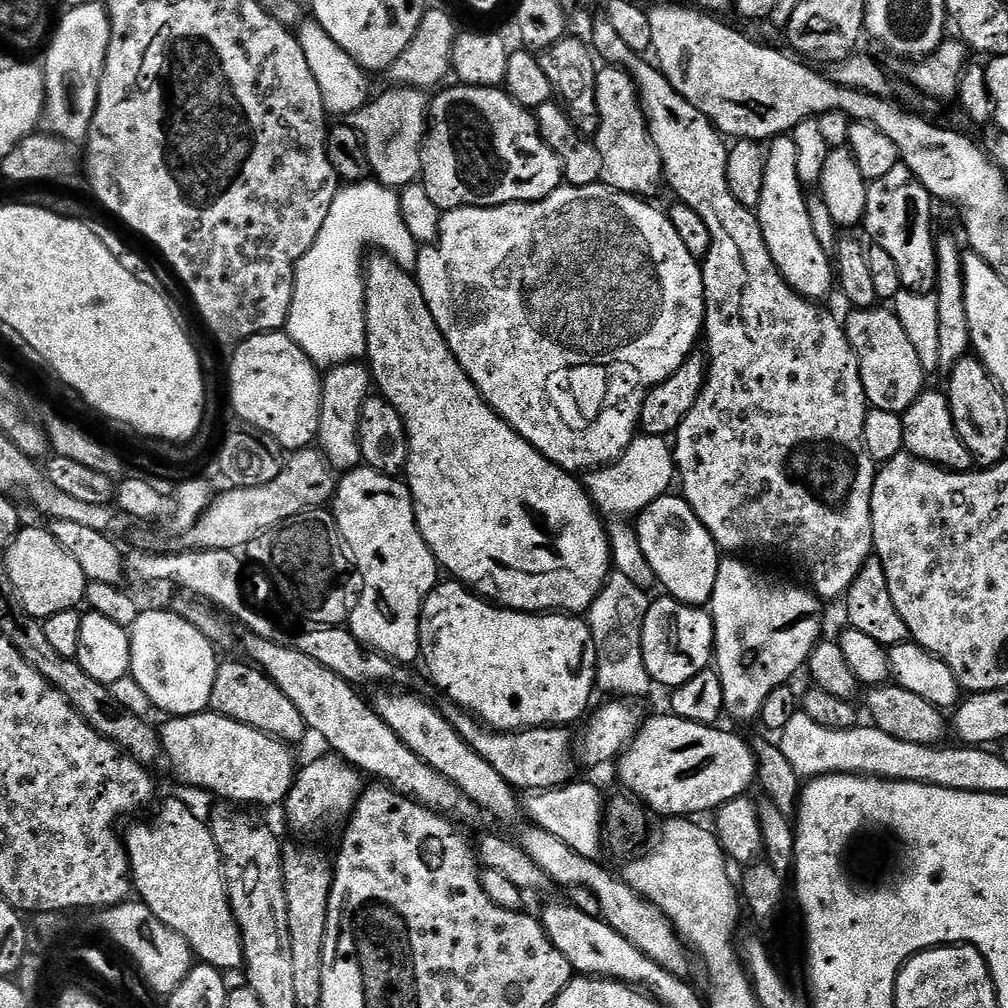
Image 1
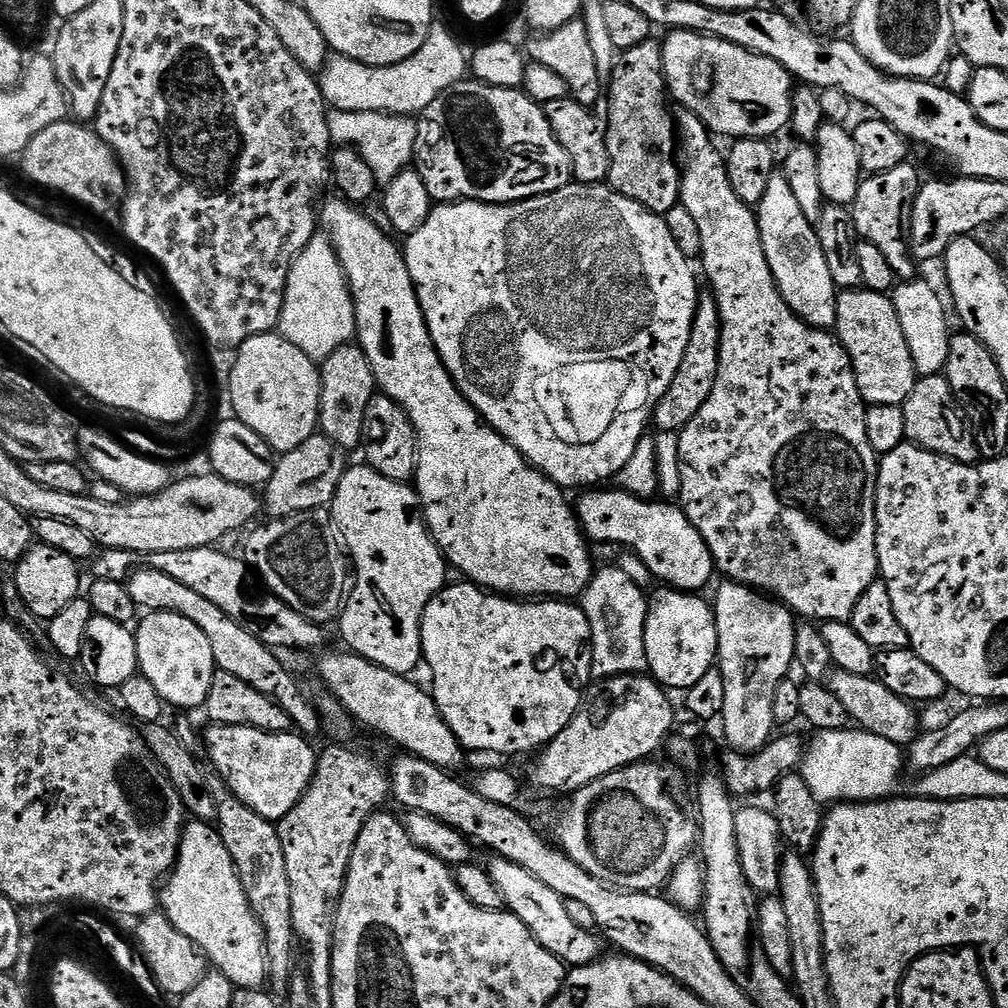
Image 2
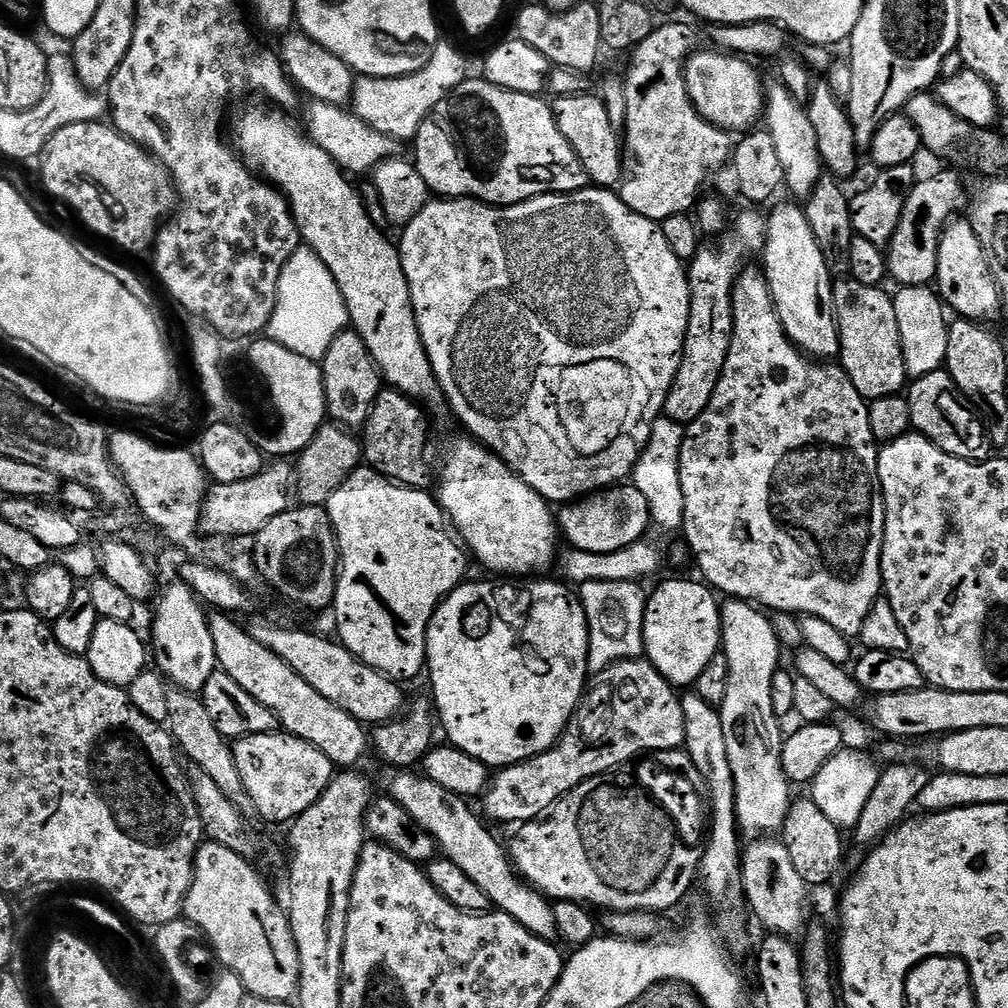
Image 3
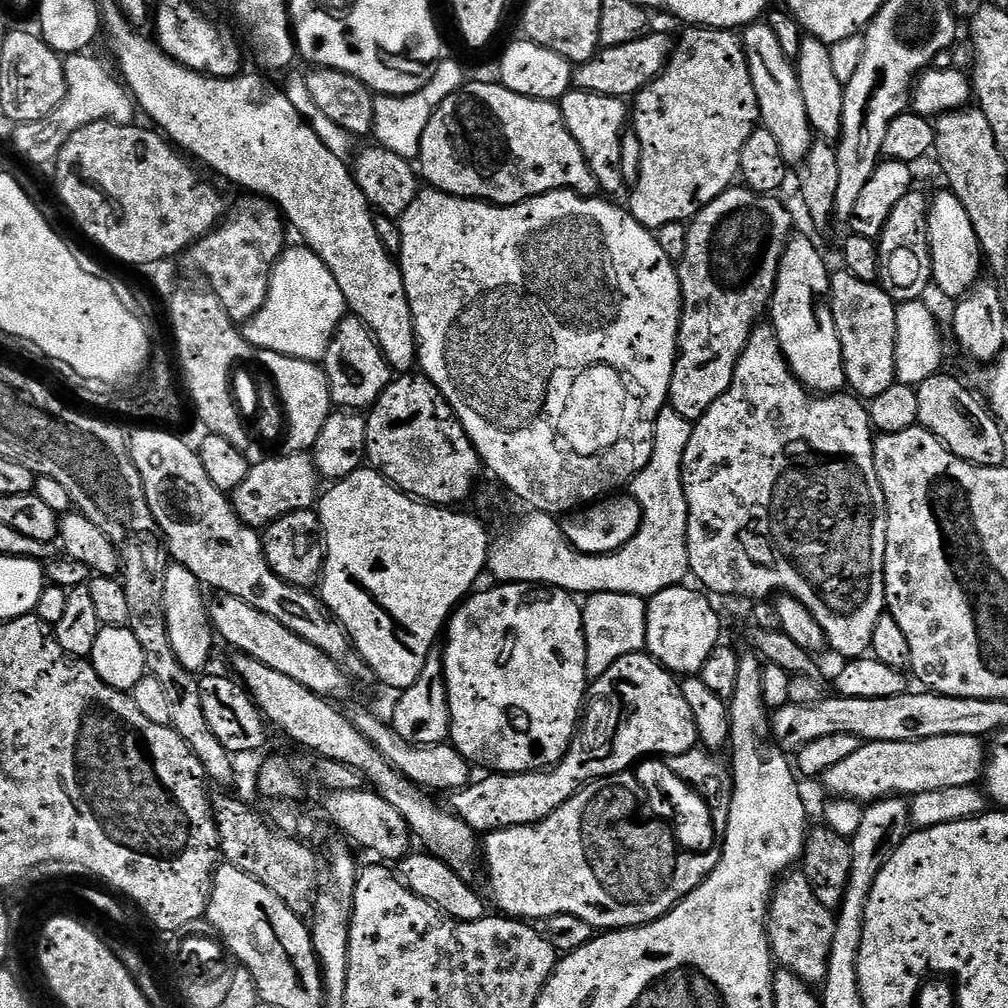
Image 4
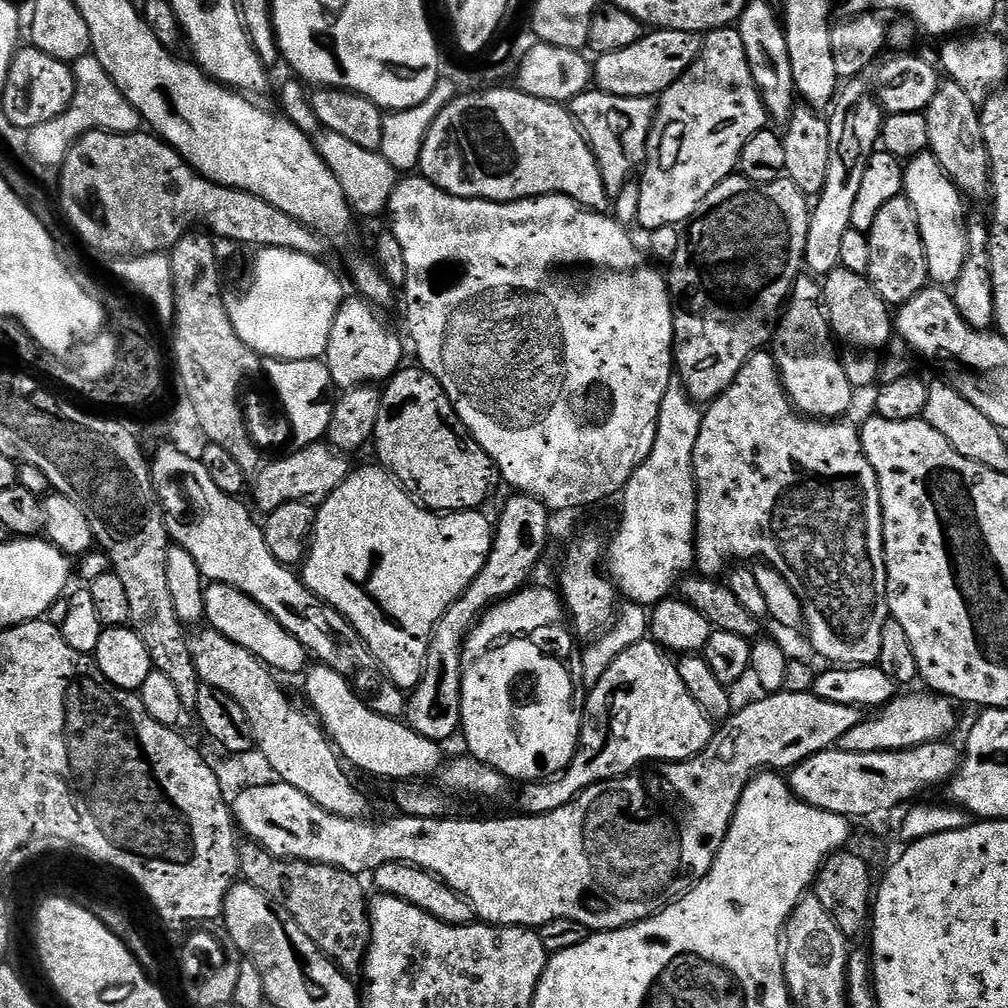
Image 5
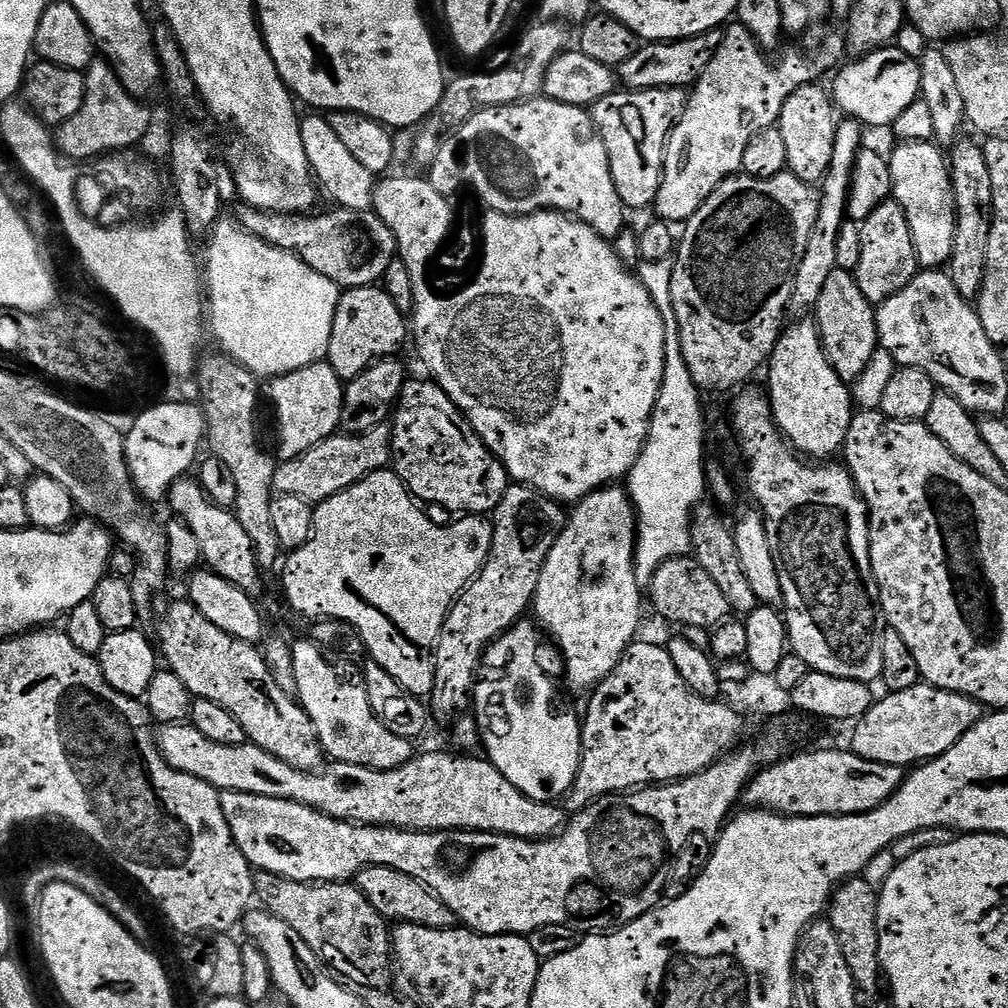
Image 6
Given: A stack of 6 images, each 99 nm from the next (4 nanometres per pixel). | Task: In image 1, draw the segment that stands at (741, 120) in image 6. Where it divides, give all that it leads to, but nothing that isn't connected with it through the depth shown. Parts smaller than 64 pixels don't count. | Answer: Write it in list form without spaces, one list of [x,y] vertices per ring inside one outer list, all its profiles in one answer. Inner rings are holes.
[[[604,66],[596,73],[596,93],[598,94],[598,130],[594,137],[598,146],[598,154],[602,154],[601,181],[615,192],[628,192],[632,196],[652,198],[664,180],[662,158],[658,154],[658,146],[650,138],[648,123],[640,105],[640,95],[636,93],[636,84],[632,75],[619,66]]]

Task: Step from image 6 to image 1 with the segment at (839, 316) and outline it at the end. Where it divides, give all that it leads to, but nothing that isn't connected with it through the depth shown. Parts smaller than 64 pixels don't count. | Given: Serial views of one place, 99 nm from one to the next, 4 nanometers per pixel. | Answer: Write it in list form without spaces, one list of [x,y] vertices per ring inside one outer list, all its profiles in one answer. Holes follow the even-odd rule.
[[[888,306],[857,308],[849,311],[848,320],[843,321],[844,332],[858,358],[862,374],[862,386],[869,405],[878,410],[890,410],[901,414],[925,391],[926,373],[922,362],[918,362],[902,322],[898,322],[895,311]]]

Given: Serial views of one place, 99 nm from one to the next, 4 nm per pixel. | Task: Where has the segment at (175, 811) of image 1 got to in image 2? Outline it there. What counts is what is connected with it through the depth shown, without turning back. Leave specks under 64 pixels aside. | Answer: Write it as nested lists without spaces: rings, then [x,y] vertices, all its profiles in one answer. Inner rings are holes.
[[[195,818],[184,826],[176,864],[158,892],[162,915],[200,949],[215,971],[230,978],[233,989],[263,989],[268,980],[268,956],[260,922],[252,913],[234,862],[211,823]]]

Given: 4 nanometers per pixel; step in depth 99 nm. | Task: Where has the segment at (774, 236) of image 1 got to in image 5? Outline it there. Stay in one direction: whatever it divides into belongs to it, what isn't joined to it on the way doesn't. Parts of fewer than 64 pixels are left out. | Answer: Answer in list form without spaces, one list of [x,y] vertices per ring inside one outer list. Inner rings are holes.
[[[800,275],[792,295],[777,323],[770,351],[776,358],[780,381],[788,392],[788,401],[801,416],[836,422],[848,412],[854,389],[846,378],[843,359],[838,355],[822,300],[822,284],[811,275]]]

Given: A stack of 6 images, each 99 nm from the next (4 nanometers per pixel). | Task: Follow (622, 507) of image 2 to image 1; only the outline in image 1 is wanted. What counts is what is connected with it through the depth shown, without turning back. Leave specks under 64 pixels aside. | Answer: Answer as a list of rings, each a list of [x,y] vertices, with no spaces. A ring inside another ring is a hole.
[[[683,495],[659,496],[640,513],[634,527],[642,554],[654,569],[659,587],[684,604],[707,605],[714,594],[714,578],[718,578],[722,552]]]

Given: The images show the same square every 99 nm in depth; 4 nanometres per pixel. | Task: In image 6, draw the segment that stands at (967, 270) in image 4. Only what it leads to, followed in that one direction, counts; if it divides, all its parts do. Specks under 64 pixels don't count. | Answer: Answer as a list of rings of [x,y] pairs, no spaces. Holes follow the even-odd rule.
[[[900,142],[895,146],[897,148],[890,152],[888,162],[892,175],[892,196],[903,206],[906,222],[910,222],[910,238],[914,238],[914,250],[921,269],[943,269],[954,250],[956,225],[949,161],[932,142]]]

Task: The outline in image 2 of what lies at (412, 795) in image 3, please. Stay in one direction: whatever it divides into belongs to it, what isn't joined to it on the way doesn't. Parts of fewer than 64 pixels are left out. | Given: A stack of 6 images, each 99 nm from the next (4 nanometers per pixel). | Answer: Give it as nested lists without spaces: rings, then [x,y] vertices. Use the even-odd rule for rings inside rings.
[[[497,854],[491,859],[493,860],[487,862],[486,869],[494,886],[498,886],[502,894],[504,908],[517,916],[528,927],[530,934],[534,934],[536,941],[546,950],[550,950],[550,954],[554,954],[568,966],[591,964],[601,955],[601,941],[597,933],[582,930],[582,926],[577,926],[571,921],[570,914],[566,914],[563,896],[554,894],[554,890],[550,890],[546,882],[538,882],[538,878],[530,874],[530,870],[522,870],[522,866]],[[596,936],[598,941],[596,941]]]

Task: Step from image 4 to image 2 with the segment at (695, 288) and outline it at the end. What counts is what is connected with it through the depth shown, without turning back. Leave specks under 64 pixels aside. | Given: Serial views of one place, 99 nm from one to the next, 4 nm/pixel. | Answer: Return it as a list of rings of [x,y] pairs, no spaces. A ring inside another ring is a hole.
[[[704,294],[696,301],[696,313],[690,330],[690,342],[686,346],[686,354],[682,354],[682,362],[678,366],[678,374],[674,374],[674,382],[662,394],[662,398],[653,408],[650,417],[653,425],[657,424],[660,432],[679,433],[687,426],[690,418],[702,410],[702,402],[710,396],[714,388],[714,378],[718,374],[718,358],[720,357],[720,315],[716,300],[710,294]]]

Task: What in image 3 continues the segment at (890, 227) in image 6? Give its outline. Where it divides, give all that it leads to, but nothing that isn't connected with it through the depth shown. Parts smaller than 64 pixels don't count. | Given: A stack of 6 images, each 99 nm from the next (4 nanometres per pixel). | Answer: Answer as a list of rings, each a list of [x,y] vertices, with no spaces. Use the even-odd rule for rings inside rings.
[[[936,172],[933,176],[917,179],[916,185],[904,197],[902,218],[894,238],[888,243],[886,259],[888,276],[905,288],[922,288],[931,285],[938,270],[940,235],[944,233],[956,212],[966,204],[964,184],[952,172]]]

